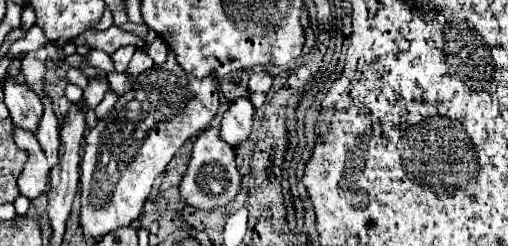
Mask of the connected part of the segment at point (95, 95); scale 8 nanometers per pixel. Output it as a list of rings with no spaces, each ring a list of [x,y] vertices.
[[[101,77],[101,79],[89,79],[89,87],[83,91],[83,101],[85,101],[87,109],[95,109],[97,103],[107,93],[107,89],[109,89],[109,83],[107,83],[105,77]]]

